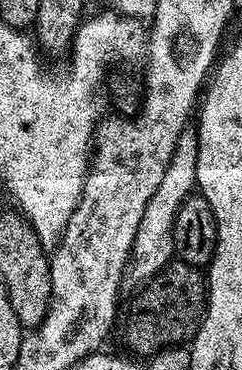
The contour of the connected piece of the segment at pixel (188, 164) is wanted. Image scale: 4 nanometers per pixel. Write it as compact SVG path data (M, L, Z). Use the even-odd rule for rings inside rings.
M195 129L182 132L178 144L174 148L174 156L166 168L166 176L162 176L162 184L158 184L158 192L150 196L150 204L146 204L146 212L142 212L142 224L138 224L138 236L134 236L132 253L128 256L128 266L124 269L122 279L125 287L139 288L148 279L154 277L160 269L173 261L176 253L172 229L180 211L180 205L193 197L197 189L196 165L198 164L198 144Z

